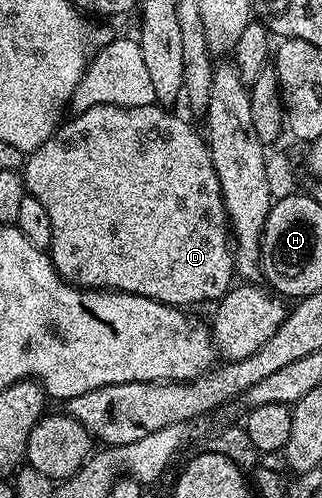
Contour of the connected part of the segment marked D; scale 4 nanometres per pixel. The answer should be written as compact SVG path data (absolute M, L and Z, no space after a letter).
M103 104L74 113L68 120L62 121L57 131L51 135L39 149L32 151L24 159L23 177L28 197L39 200L43 208L47 208L47 216L51 220L53 239L48 253L82 254L89 262L60 262L56 263L59 276L73 286L82 288L100 288L102 290L120 290L122 294L134 294L162 302L178 308L193 308L196 302L216 303L229 287L235 282L235 267L233 265L233 246L229 217L223 204L219 176L215 176L215 168L211 164L209 144L204 137L189 122L184 122L177 114L168 114L166 107L152 104L143 107L121 107Z

